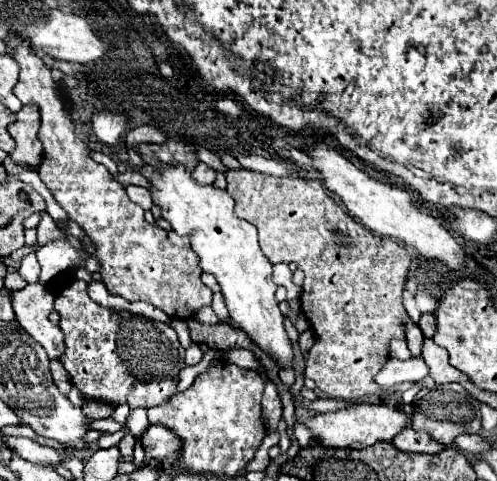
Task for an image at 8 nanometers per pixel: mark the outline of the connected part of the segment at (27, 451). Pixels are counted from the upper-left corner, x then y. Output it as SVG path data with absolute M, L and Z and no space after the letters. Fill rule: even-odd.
M5 437L3 443L9 447L9 449L15 449L23 459L27 461L35 461L35 463L49 463L49 465L57 465L61 463L61 455L51 449L51 447L43 447L31 439L25 439L25 437Z

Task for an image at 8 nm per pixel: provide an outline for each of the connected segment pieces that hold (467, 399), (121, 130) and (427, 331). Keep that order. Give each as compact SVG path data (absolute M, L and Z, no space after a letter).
M459 383L437 385L435 389L423 387L419 391L419 401L413 403L413 415L411 415L409 427L415 431L431 433L431 437L441 445L451 445L459 433L479 433L481 431L479 401L471 397Z
M99 113L91 119L93 131L99 141L109 145L121 145L125 139L125 117L123 115L107 115Z
M421 315L421 319L419 319L419 327L421 327L421 331L423 331L425 337L433 337L435 331L437 331L435 315Z

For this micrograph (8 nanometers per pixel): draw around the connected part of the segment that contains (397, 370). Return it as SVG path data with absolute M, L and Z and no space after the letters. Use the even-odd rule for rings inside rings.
M389 359L387 367L383 367L379 371L379 377L375 377L375 381L381 387L391 387L397 383L415 383L421 381L423 377L429 375L429 367L425 365L425 361L419 359L409 359L409 361L399 361L399 359Z

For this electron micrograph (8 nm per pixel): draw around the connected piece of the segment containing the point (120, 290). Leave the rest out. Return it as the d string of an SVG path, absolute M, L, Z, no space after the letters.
M9 37L5 43L15 49L15 61L21 67L19 83L15 85L17 99L23 105L33 103L39 107L41 127L37 139L43 145L39 177L69 219L77 221L81 229L91 235L107 291L127 301L151 303L171 319L189 319L203 305L211 305L213 293L201 283L199 257L191 249L189 235L179 235L173 229L165 231L143 219L143 209L127 197L125 189L113 179L105 165L93 161L89 145L73 133L75 125L59 97L51 69L29 49L27 41Z

